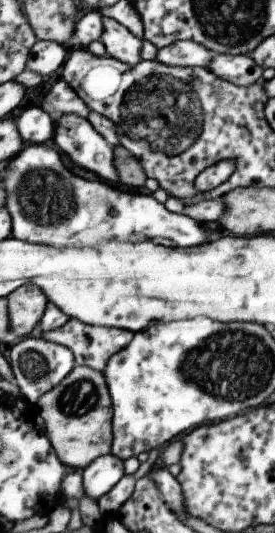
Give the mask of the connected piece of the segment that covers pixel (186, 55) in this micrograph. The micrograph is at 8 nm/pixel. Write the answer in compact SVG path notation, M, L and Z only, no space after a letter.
M192 40L175 41L158 49L153 60L161 64L175 67L206 68L209 59L213 56L204 46Z

